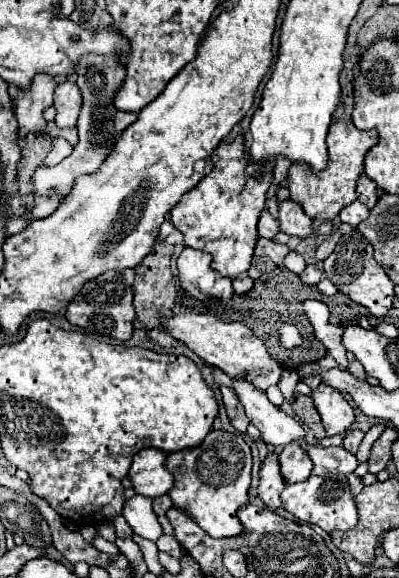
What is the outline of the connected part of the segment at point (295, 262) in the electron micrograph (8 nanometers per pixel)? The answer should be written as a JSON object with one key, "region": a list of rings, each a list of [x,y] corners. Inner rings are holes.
{"region":[[[289,252],[285,256],[285,268],[291,270],[293,274],[301,274],[305,270],[305,258],[299,252]]]}

